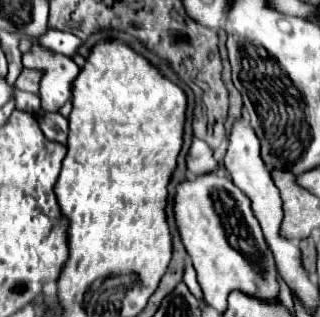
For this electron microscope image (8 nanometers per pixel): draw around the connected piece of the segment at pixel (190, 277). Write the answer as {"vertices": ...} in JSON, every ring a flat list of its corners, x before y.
{"vertices":[[187,262,187,264,185,264,185,270,183,270,183,282,189,286,189,290,191,290,197,298,201,298,201,290,199,290,199,284,197,284,195,268,193,268,193,264,191,264,191,262]]}

